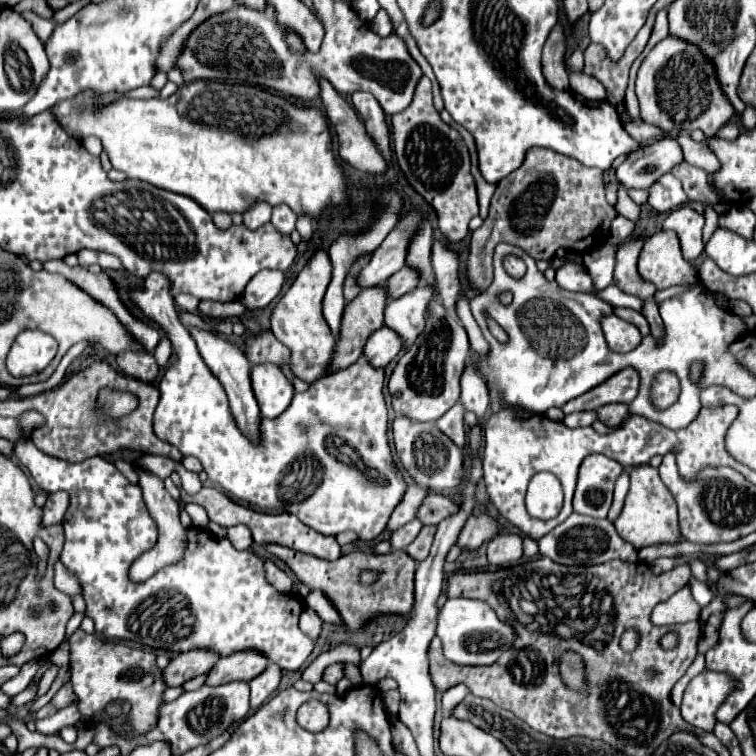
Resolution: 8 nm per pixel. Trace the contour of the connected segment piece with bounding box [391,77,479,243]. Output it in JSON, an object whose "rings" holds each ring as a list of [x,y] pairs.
{"rings":[[[421,77],[421,81],[417,83],[411,105],[391,117],[391,133],[395,161],[405,179],[435,209],[441,233],[451,243],[459,243],[469,231],[469,221],[479,213],[477,191],[469,173],[471,163],[465,141],[453,127],[443,123],[439,113],[435,111],[431,81],[427,77]]]}

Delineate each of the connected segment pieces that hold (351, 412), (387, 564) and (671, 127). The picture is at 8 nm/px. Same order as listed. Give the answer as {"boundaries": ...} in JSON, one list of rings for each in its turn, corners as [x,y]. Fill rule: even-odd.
{"boundaries":[[[[151,273],[145,279],[141,291],[135,291],[131,301],[143,311],[143,315],[159,325],[165,337],[169,337],[173,351],[177,353],[177,363],[165,369],[165,375],[159,383],[161,399],[155,409],[153,425],[155,435],[161,441],[175,445],[183,457],[193,455],[201,461],[203,469],[211,483],[223,487],[225,493],[247,501],[255,509],[269,513],[293,513],[307,527],[315,529],[321,535],[335,537],[343,531],[357,531],[361,541],[373,541],[387,525],[393,509],[401,503],[407,483],[401,471],[393,463],[389,439],[387,439],[387,407],[383,399],[383,369],[373,369],[363,357],[351,367],[333,373],[329,377],[321,377],[321,381],[313,381],[307,391],[295,393],[289,409],[281,413],[281,417],[265,419],[261,417],[261,433],[259,441],[251,441],[237,429],[233,421],[227,393],[223,385],[209,373],[207,365],[201,361],[197,353],[195,341],[189,335],[187,327],[179,321],[177,307],[169,293],[169,279],[161,273]]],[[[265,545],[265,549],[271,555],[285,561],[293,569],[297,579],[303,585],[307,585],[311,591],[321,589],[337,609],[345,627],[351,631],[357,631],[359,627],[369,623],[373,615],[388,613],[407,617],[413,610],[416,563],[405,551],[393,551],[387,555],[369,555],[369,553],[355,551],[355,553],[341,555],[337,561],[325,561],[305,553],[297,553],[293,549],[285,549],[283,545]],[[369,569],[377,573],[377,579],[371,585],[363,585],[359,577],[363,571]]],[[[673,35],[655,45],[655,49],[643,59],[639,67],[635,93],[639,99],[639,119],[651,123],[661,131],[693,131],[701,129],[711,139],[729,119],[733,119],[733,107],[723,95],[715,69],[699,47],[685,43]]]]}

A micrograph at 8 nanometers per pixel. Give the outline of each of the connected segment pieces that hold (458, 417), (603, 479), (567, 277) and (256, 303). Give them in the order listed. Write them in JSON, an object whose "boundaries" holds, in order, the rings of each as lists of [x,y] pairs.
{"boundaries":[[[[455,403],[439,421],[437,421],[437,427],[449,437],[453,439],[459,447],[465,447],[467,445],[467,431],[465,431],[465,407],[459,403]]],[[[605,455],[585,457],[579,467],[573,511],[591,517],[607,517],[613,497],[613,485],[621,471],[623,467]]],[[[567,261],[561,269],[557,269],[557,283],[567,291],[591,291],[593,289],[593,281],[589,279],[587,269],[575,261]]],[[[265,269],[261,273],[257,273],[249,285],[245,287],[243,295],[239,297],[239,301],[249,309],[265,309],[281,291],[283,287],[283,273],[281,271],[271,271]]]]}

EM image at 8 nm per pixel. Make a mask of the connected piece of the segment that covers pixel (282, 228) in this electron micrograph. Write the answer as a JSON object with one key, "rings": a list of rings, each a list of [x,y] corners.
{"rings":[[[279,205],[279,207],[273,209],[271,223],[273,223],[273,227],[275,227],[283,237],[291,235],[291,231],[295,229],[295,221],[297,221],[297,217],[295,217],[295,213],[293,213],[287,205]]]}

